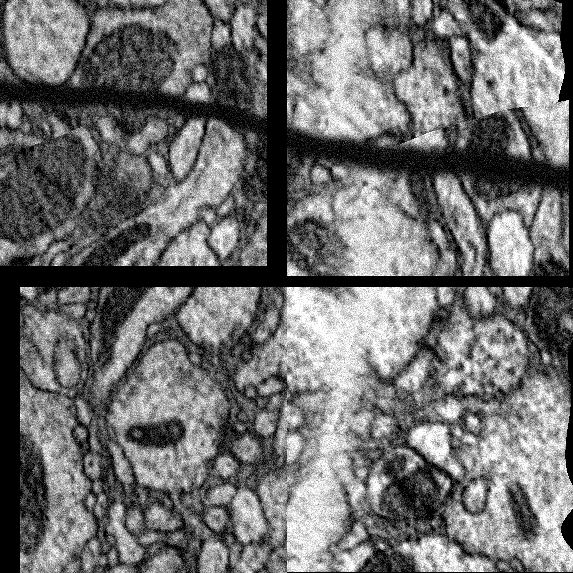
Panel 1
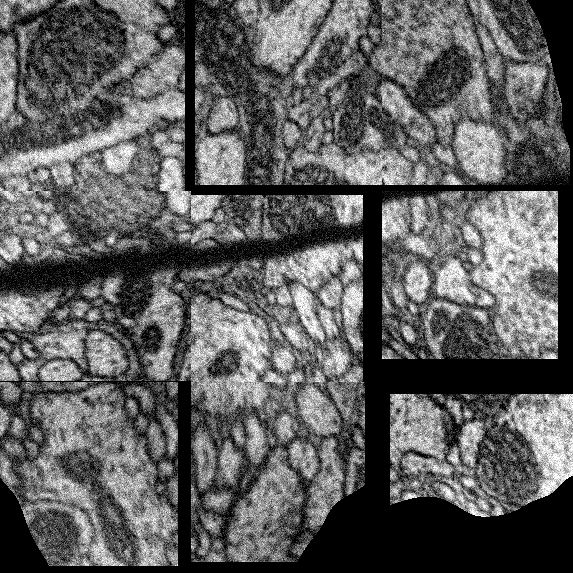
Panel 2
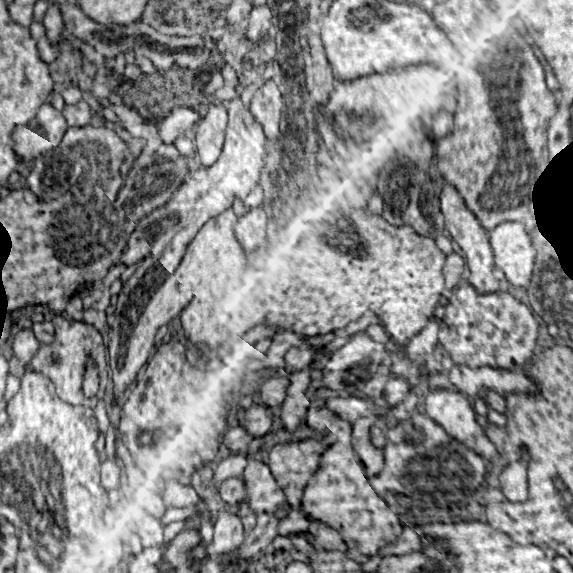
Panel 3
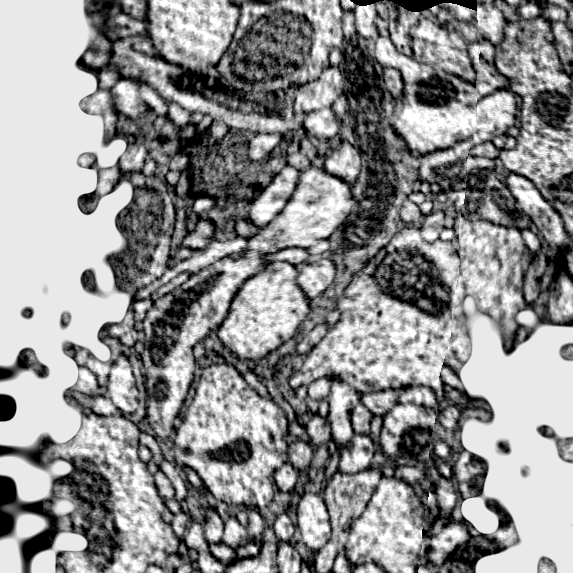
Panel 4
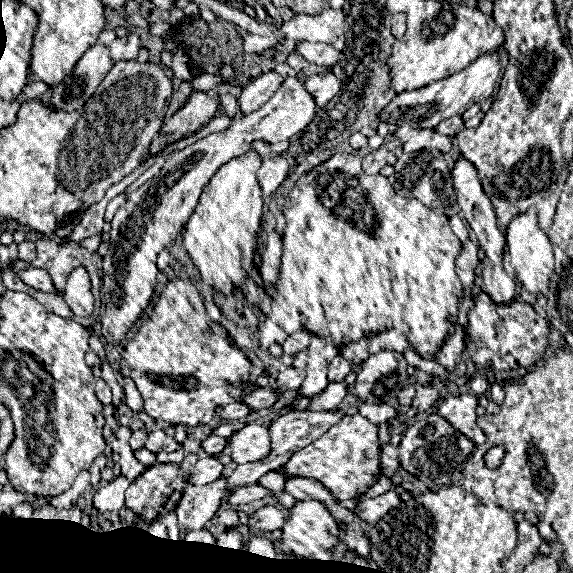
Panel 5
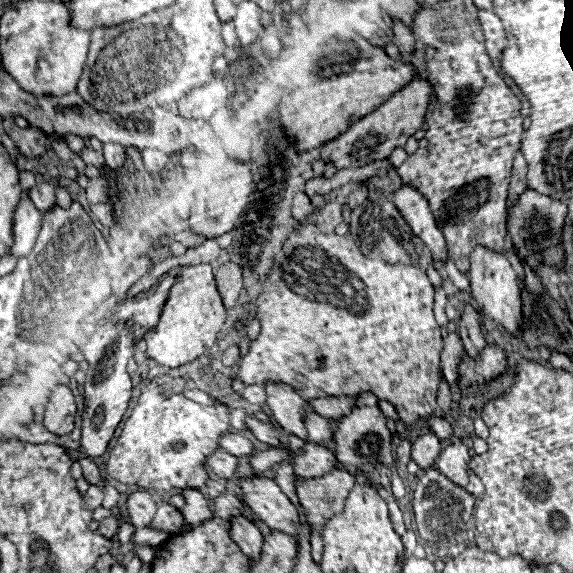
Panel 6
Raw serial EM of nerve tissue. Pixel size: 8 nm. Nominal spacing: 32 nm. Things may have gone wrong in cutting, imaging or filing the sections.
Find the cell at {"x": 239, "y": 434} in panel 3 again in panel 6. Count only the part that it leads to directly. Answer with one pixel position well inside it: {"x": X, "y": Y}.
{"x": 221, "y": 463}

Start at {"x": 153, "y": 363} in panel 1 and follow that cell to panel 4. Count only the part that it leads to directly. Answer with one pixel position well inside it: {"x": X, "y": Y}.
{"x": 233, "y": 440}

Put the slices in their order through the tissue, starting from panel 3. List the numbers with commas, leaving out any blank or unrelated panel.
3, 1, 5, 4, 2, 6

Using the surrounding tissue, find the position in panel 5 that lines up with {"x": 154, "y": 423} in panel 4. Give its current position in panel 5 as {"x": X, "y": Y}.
{"x": 104, "y": 332}

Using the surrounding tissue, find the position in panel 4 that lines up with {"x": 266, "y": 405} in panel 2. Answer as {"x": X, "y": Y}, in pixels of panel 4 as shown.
{"x": 268, "y": 506}

